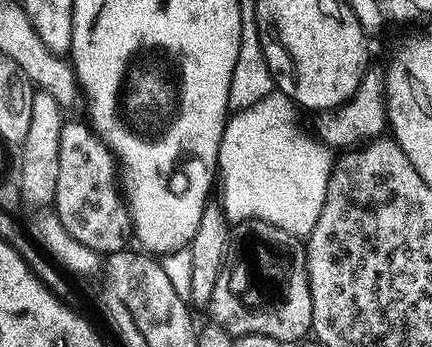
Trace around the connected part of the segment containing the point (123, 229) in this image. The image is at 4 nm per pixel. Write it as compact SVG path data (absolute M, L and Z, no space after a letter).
M63 122L60 129L60 173L56 173L56 193L52 211L58 217L60 224L76 241L94 250L99 257L105 257L117 251L127 250L129 239L132 239L132 224L130 210L126 208L126 200L120 190L120 177L116 172L116 160L102 139L94 132L94 128L82 123Z

